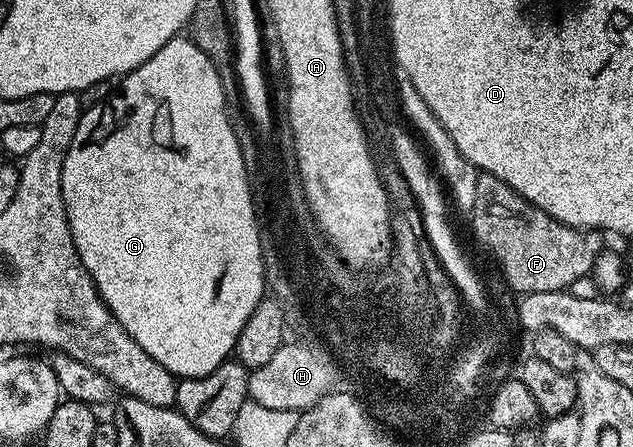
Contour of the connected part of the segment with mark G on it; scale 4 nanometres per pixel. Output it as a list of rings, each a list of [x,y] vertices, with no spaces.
[[[178,36],[171,39],[167,44],[163,44],[163,48],[159,48],[159,52],[155,52],[155,56],[151,56],[151,60],[147,60],[142,66],[132,70],[130,74],[124,75],[124,77],[120,79],[119,85],[121,85],[121,87],[119,87],[118,90],[116,87],[105,101],[88,107],[88,109],[82,113],[81,119],[79,120],[79,128],[75,128],[75,140],[71,140],[71,148],[67,148],[67,156],[63,160],[61,195],[63,196],[63,204],[67,212],[67,224],[71,228],[71,240],[75,242],[75,248],[79,252],[79,260],[83,264],[83,268],[87,268],[87,272],[95,284],[95,288],[99,292],[99,296],[105,301],[107,308],[111,311],[119,325],[132,336],[135,340],[135,344],[139,344],[139,348],[143,348],[143,352],[147,352],[147,356],[151,356],[151,360],[163,364],[163,368],[167,368],[167,372],[171,372],[178,379],[202,378],[211,372],[215,372],[215,368],[222,366],[230,355],[236,351],[239,332],[243,332],[243,324],[247,324],[247,320],[251,320],[251,312],[255,312],[255,308],[261,303],[264,296],[264,258],[257,258],[257,255],[260,254],[257,248],[261,245],[263,234],[251,232],[251,216],[245,213],[243,178],[246,175],[239,142],[237,142],[232,128],[229,127],[227,108],[224,104],[224,96],[221,94],[219,72],[215,72],[215,64],[211,64],[211,60],[188,37]]]

